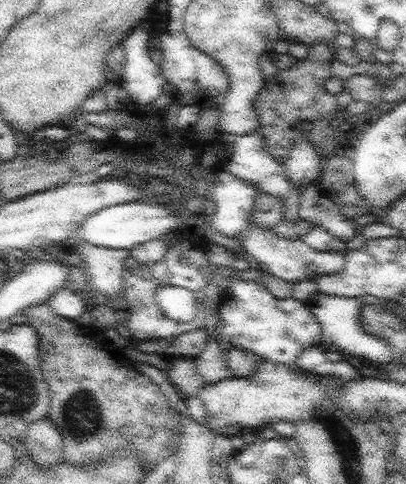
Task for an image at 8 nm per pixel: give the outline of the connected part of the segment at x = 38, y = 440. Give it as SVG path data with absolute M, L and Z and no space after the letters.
M48 415L30 423L24 444L38 467L53 467L62 461L65 446L61 431Z

